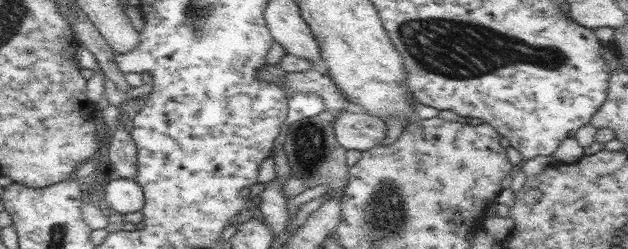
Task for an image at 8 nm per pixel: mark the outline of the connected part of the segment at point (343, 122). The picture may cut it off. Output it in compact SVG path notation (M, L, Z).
M342 110L336 113L333 132L337 142L347 150L365 151L380 146L387 136L387 126L381 118L362 110Z

